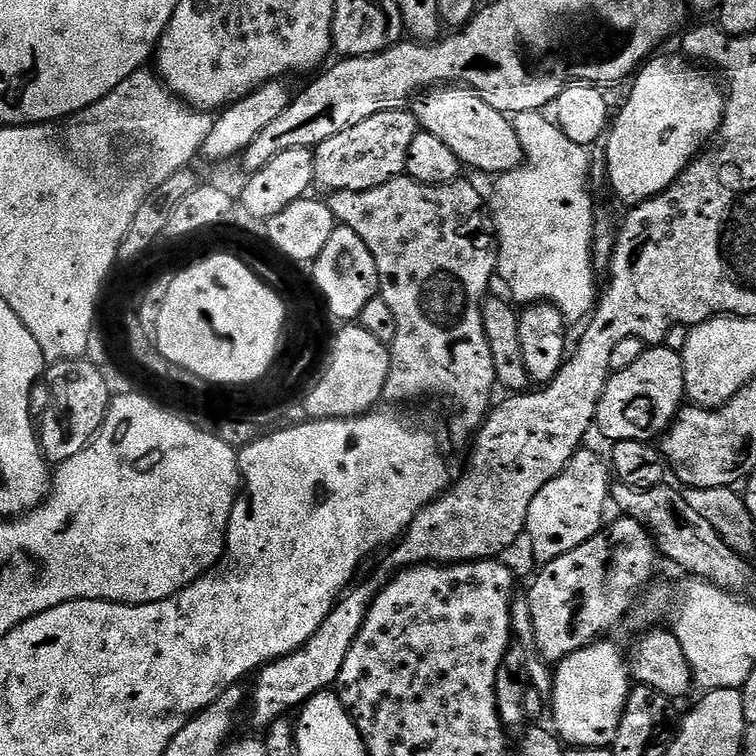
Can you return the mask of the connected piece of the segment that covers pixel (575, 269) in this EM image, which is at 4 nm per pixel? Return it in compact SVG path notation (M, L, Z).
M539 111L529 112L526 119L523 119L526 121L519 123L520 141L526 157L524 163L512 172L495 177L492 220L496 223L496 236L500 239L496 267L499 279L504 279L504 284L508 287L507 295L517 305L527 306L541 302L552 304L564 315L565 321L584 322L591 317L598 303L598 268L592 254L597 209L592 208L593 193L588 179L589 149L578 142L570 142L570 138L566 138L564 131L551 119L539 120L540 116Z

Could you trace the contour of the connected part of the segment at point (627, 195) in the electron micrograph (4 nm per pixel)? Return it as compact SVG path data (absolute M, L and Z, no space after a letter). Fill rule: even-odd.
M653 55L635 73L631 81L632 93L629 94L628 101L621 106L620 113L617 116L615 113L610 124L608 183L611 191L616 191L624 206L642 204L650 197L657 196L659 192L665 192L688 169L688 165L704 151L716 131L720 129L724 117L725 93L721 85L719 88L703 72L705 71L703 67L684 58L667 60L660 55Z

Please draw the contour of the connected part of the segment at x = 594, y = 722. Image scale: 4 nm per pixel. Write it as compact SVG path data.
M601 638L555 665L554 671L556 671L556 677L552 680L552 696L550 692L550 720L552 716L553 722L556 723L556 728L554 727L555 735L559 737L565 745L571 746L572 748L606 748L614 742L614 738L618 734L618 726L622 722L622 714L624 713L624 707L628 701L628 693L630 691L630 664L626 659L625 649L623 652L618 645L611 644L610 640L611 639L608 638Z

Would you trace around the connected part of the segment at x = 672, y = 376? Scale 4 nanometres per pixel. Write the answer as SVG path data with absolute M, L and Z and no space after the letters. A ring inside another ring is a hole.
M663 346L649 347L627 370L613 372L598 402L595 427L600 428L608 442L617 440L643 440L652 442L663 437L680 415L685 403L684 357Z

